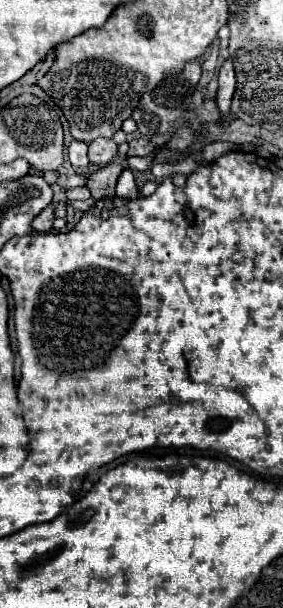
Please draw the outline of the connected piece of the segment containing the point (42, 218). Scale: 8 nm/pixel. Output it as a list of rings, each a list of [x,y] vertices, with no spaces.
[[[48,206],[46,210],[42,210],[34,220],[32,220],[32,228],[36,232],[50,232],[52,230],[52,220],[54,220],[54,206]]]

